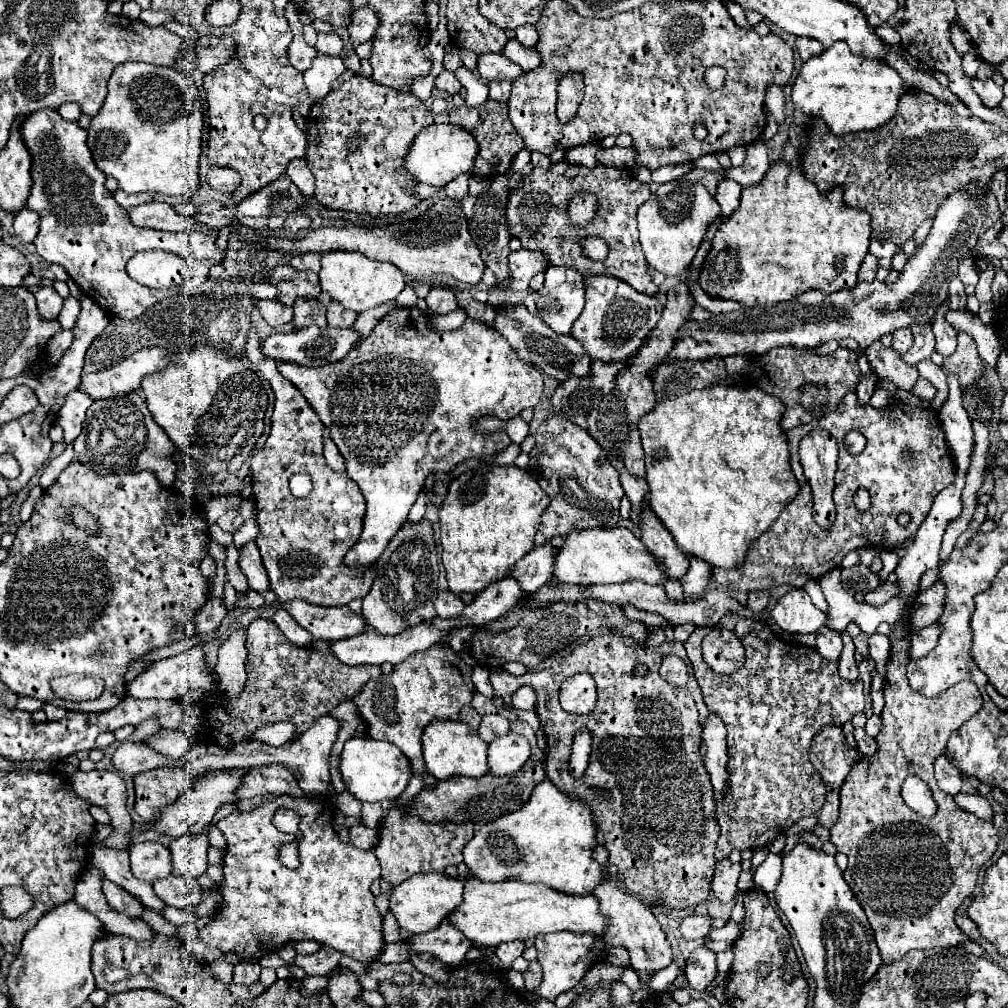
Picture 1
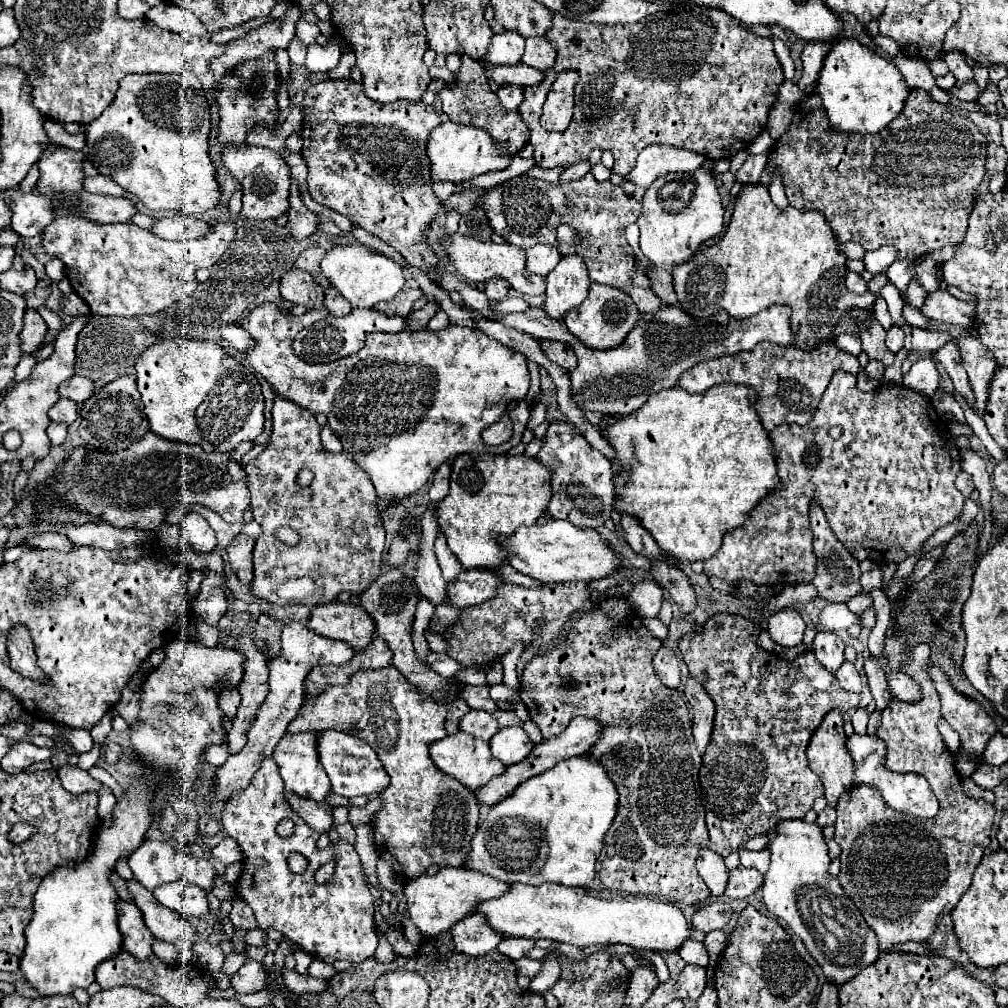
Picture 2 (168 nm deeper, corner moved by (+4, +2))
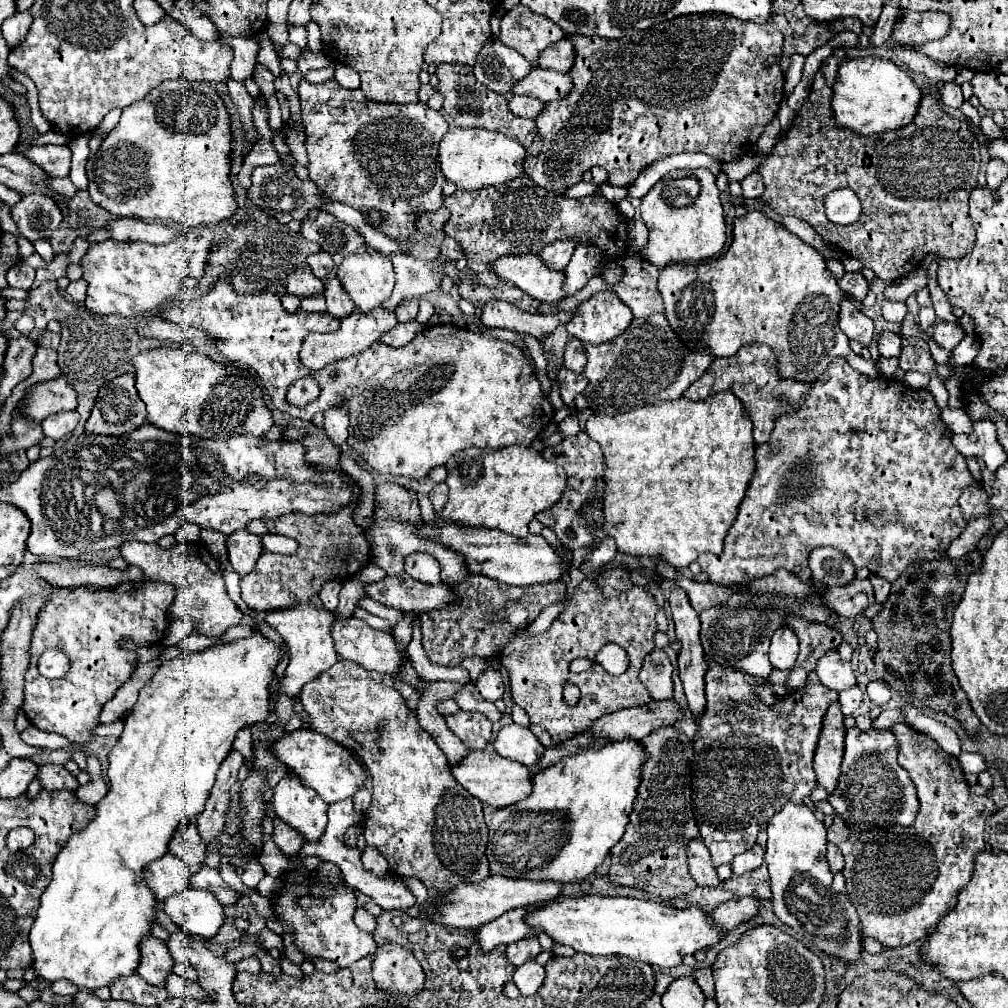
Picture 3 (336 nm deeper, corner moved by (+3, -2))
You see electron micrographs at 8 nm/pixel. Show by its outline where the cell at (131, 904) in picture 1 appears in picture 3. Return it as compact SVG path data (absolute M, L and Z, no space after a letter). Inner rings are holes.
M146 936L146 940L142 940L142 960L136 972L148 984L164 986L164 980L172 966L174 966L174 960L170 958L166 944L154 936Z

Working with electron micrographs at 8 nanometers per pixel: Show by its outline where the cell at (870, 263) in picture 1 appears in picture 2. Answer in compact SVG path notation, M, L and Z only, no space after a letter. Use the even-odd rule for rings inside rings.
M855 272L845 274L845 286L849 292L855 292L855 294L867 292L867 282L861 278L861 274L855 274Z

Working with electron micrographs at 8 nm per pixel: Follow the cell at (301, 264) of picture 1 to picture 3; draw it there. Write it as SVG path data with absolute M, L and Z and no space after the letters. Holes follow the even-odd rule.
M316 252L316 254L310 254L306 258L306 264L312 268L314 276L324 280L332 270L334 270L334 260L328 252Z

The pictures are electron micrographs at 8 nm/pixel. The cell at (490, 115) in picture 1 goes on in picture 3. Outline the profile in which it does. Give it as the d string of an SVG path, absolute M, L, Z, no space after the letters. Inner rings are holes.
M440 64L436 68L436 76L438 76L438 92L444 96L442 112L456 126L484 128L484 130L502 132L504 136L520 142L524 148L530 148L532 140L538 134L538 128L536 128L534 120L520 118L520 116L512 114L508 110L508 102L504 100L504 96L488 90L484 84L478 84L478 80L474 78L474 72L472 72L470 66L466 66L466 64Z

